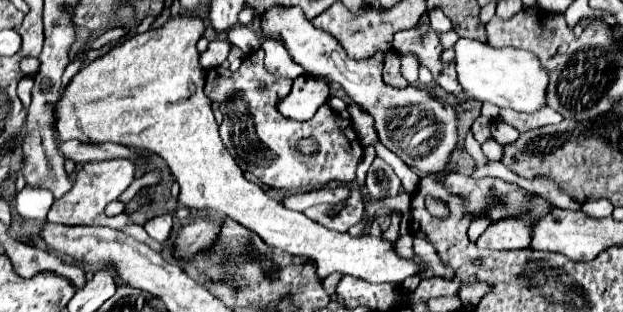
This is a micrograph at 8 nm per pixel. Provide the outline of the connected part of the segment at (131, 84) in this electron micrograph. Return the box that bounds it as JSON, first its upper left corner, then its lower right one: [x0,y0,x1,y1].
[53,17,421,283]

